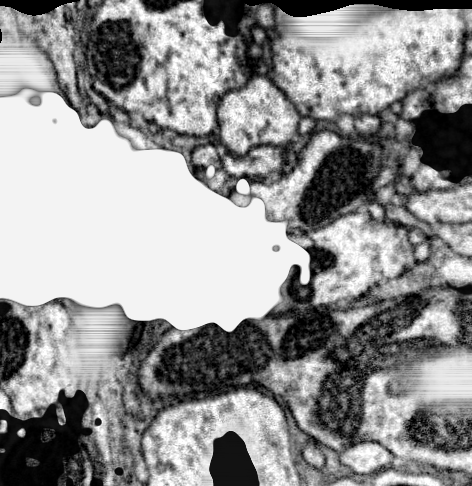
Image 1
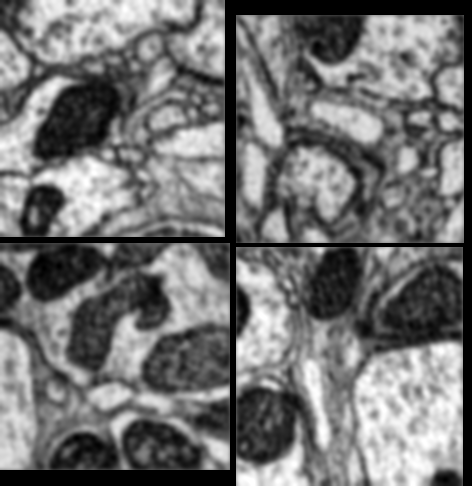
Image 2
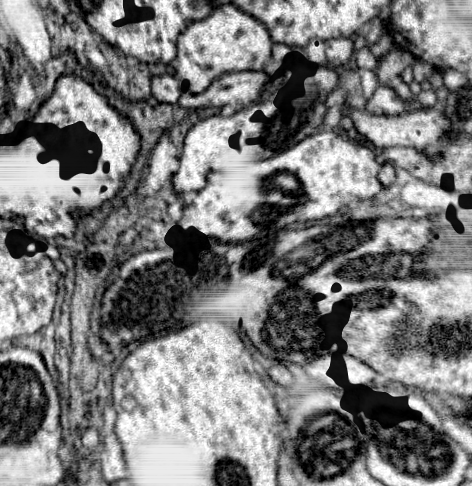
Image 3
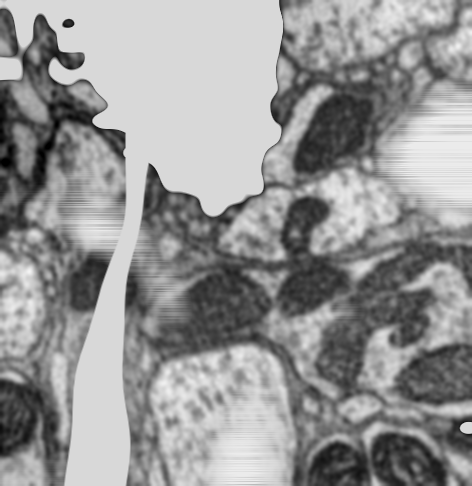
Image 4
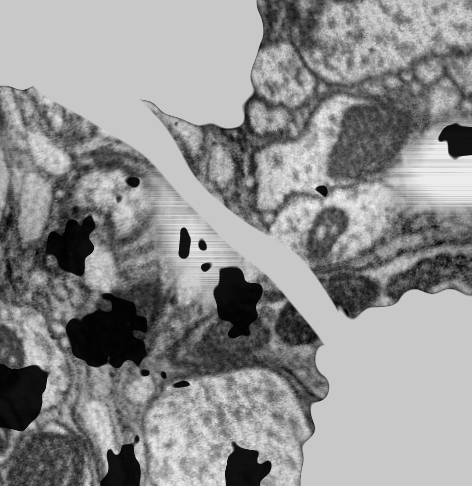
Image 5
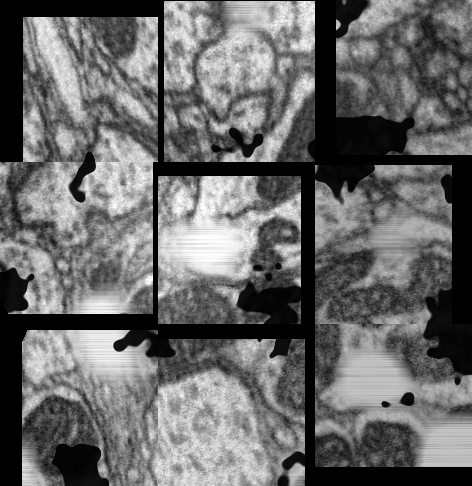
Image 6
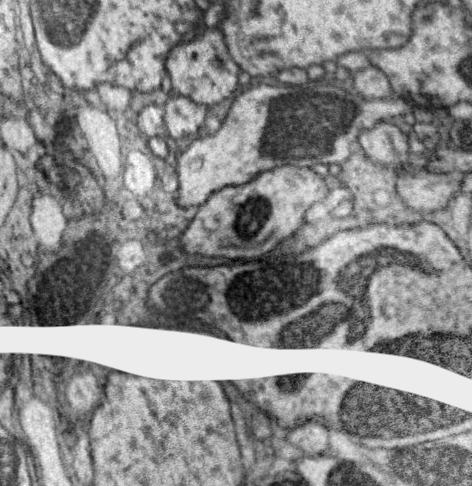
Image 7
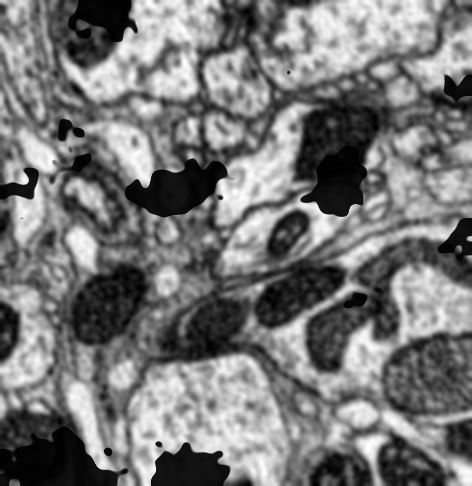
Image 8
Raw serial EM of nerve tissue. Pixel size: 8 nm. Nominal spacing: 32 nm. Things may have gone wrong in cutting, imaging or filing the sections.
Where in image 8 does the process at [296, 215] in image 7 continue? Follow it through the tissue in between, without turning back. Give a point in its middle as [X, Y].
[272, 239]

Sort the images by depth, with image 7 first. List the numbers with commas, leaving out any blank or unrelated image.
7, 8, 5, 2, 4, 1, 6, 3

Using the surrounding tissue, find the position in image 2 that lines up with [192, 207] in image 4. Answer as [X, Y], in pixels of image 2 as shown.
[410, 204]

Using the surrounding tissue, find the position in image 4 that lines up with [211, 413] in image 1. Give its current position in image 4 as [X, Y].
[212, 368]

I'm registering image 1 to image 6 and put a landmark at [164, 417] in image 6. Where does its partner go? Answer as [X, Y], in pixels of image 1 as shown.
[197, 434]

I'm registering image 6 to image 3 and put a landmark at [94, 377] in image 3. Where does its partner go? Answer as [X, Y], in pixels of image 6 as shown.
[131, 417]

